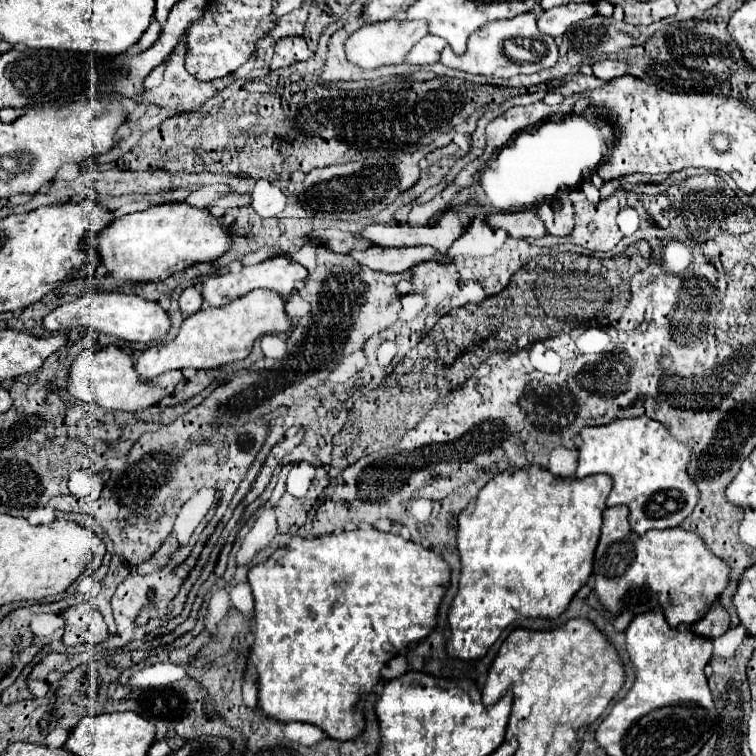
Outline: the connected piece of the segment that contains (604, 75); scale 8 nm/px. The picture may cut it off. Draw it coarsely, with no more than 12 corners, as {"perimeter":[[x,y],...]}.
{"perimeter":[[597,61],[593,75],[601,81],[611,81],[625,75],[623,61]]}

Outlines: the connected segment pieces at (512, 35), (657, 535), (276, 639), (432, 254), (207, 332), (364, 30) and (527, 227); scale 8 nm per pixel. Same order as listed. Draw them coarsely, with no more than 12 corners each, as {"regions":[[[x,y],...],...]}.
{"regions":[[[537,17],[497,19],[451,47],[441,63],[509,79],[557,63]],[[603,511],[593,573],[613,615],[701,619],[729,565],[697,533]],[[377,529],[249,569],[259,707],[357,739],[447,561]],[[371,247],[351,257],[369,269],[403,273],[425,261],[443,265],[433,247]],[[249,291],[189,315],[137,359],[153,379],[245,359],[257,337],[289,331],[285,297]],[[391,19],[345,43],[363,69],[397,65],[429,33],[425,21]],[[533,211],[493,213],[491,229],[511,237],[543,237],[545,227]]]}

